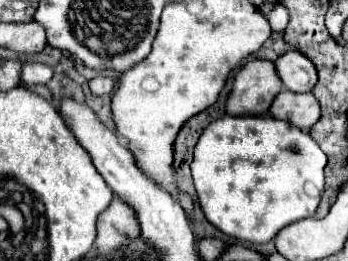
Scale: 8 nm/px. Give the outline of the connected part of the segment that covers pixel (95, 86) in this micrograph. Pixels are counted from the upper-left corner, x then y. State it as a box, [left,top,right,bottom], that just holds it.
[88,76,114,96]

